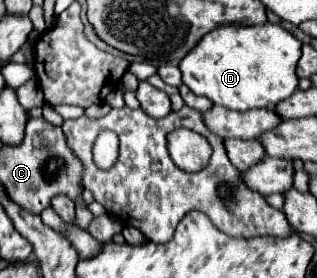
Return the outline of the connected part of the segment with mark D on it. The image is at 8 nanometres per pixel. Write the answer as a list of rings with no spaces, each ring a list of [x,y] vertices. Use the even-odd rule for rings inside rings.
[[[263,23],[257,27],[217,27],[207,33],[179,63],[183,83],[195,93],[211,99],[213,105],[233,107],[275,107],[297,91],[295,67],[301,57],[301,41],[281,25]]]

